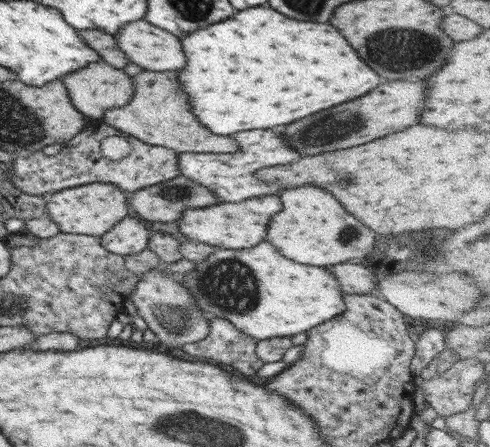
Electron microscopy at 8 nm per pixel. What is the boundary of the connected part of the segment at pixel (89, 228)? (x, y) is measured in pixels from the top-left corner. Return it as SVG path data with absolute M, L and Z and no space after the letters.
M88 183L52 192L46 202L45 211L60 233L101 236L116 222L128 217L126 198L128 193L116 189L116 185L112 183Z

